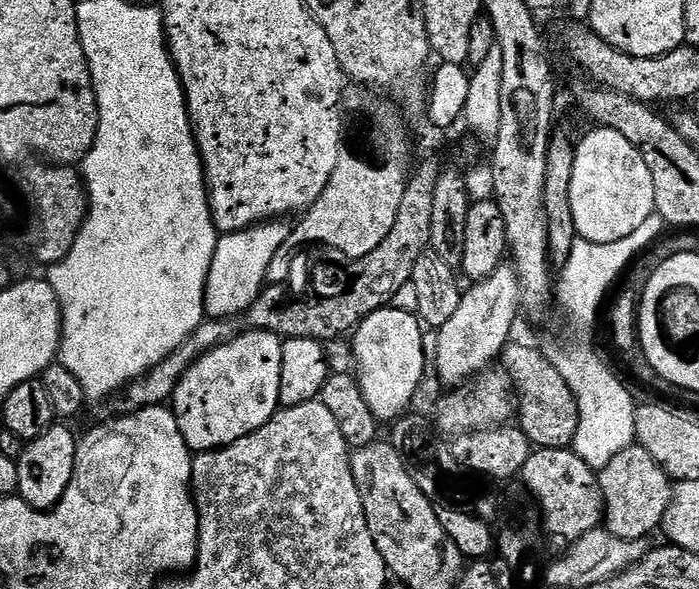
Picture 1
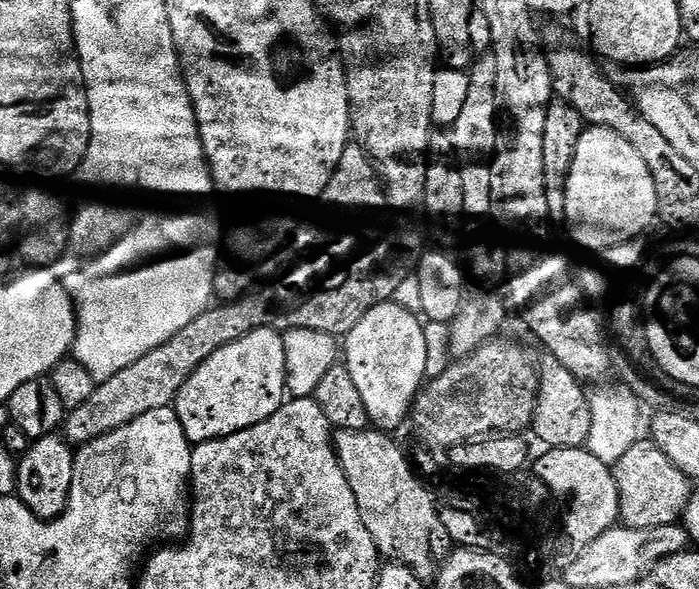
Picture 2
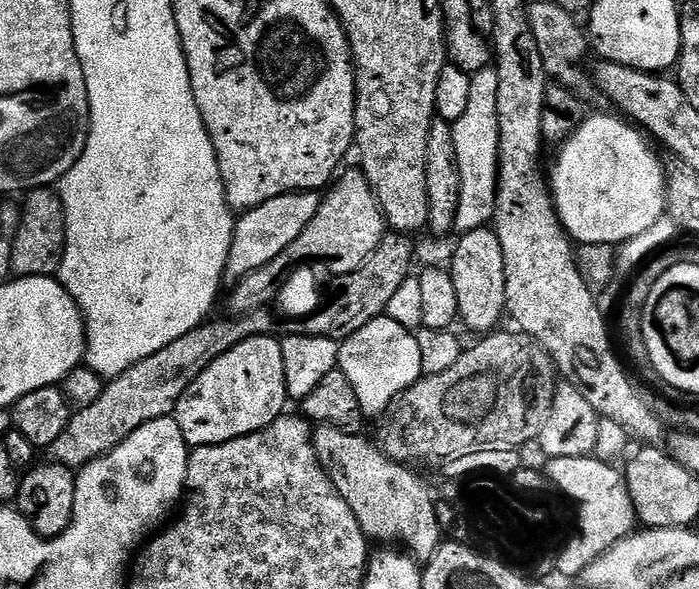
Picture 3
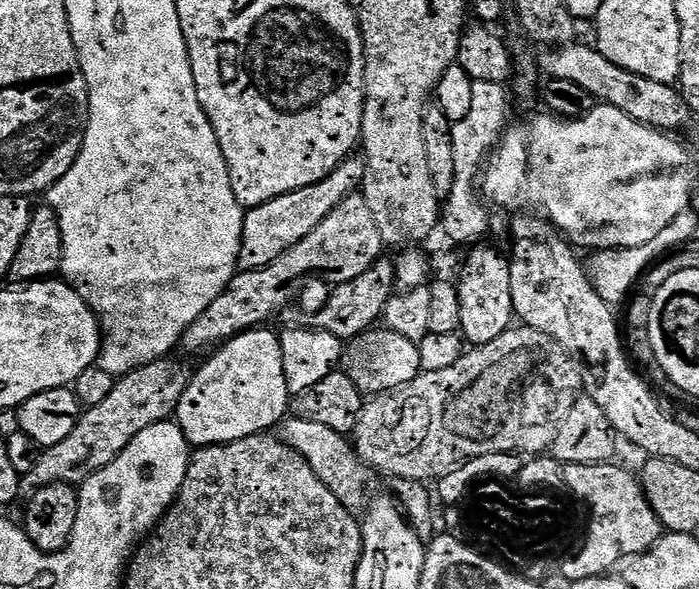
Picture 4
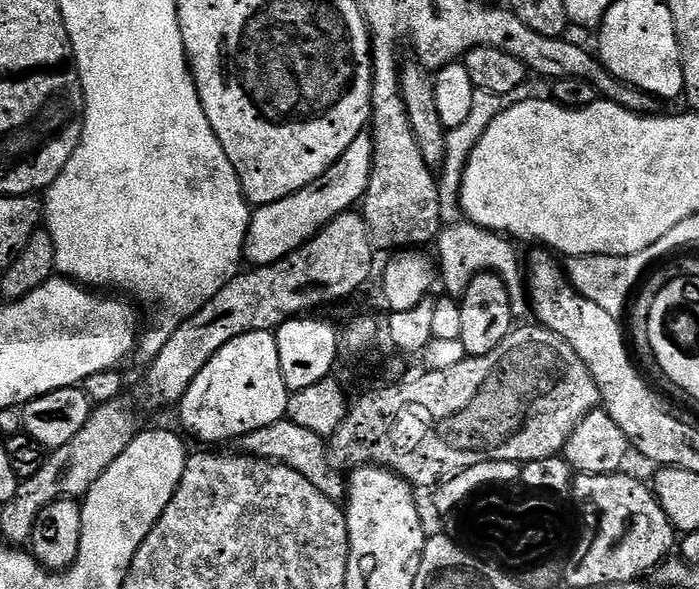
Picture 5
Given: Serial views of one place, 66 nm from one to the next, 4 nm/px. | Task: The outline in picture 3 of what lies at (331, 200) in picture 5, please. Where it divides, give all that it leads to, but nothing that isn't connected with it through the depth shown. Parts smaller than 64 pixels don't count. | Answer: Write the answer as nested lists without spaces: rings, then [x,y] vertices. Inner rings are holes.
[[[316,190],[287,192],[278,198],[270,198],[270,202],[262,202],[262,206],[247,209],[234,226],[230,254],[224,271],[225,281],[235,286],[242,278],[246,278],[246,274],[278,258],[278,254],[282,254],[282,250],[286,250],[286,246],[290,246],[290,242],[294,242],[306,226],[310,226],[310,218],[318,214],[321,199],[321,193]]]

